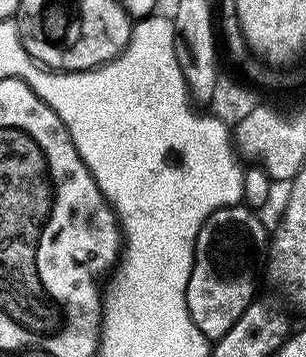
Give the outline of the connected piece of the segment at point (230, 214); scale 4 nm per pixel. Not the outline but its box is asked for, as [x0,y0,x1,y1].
[186,205,270,341]

